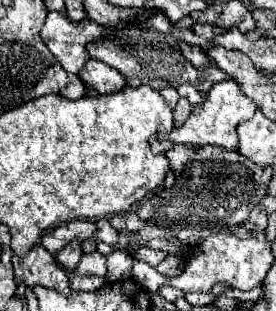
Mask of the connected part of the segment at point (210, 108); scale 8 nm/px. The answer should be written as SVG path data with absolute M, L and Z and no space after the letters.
M226 78L226 80L218 82L216 86L212 86L212 90L208 92L200 110L194 110L190 114L190 118L180 128L174 128L170 134L158 134L158 140L170 140L174 144L190 144L190 146L214 144L214 146L224 146L228 150L236 150L238 148L236 126L238 126L238 122L244 120L246 102L250 102L250 100L242 94L236 80Z

